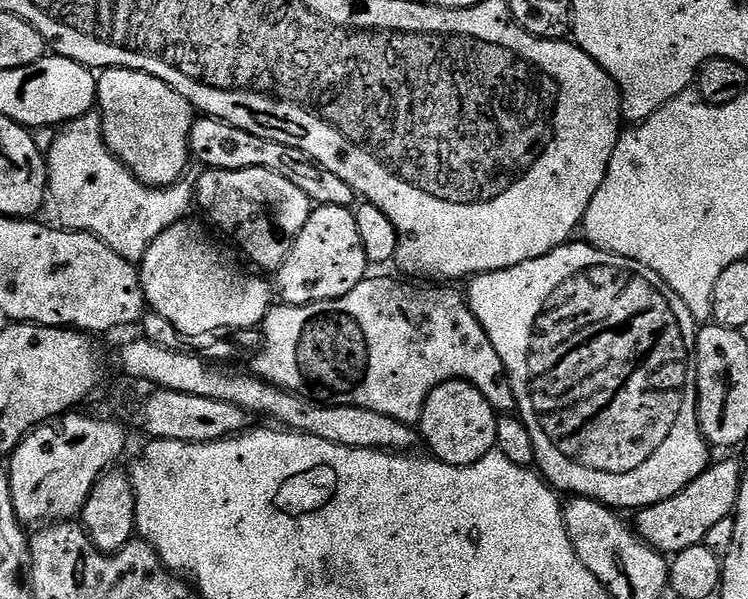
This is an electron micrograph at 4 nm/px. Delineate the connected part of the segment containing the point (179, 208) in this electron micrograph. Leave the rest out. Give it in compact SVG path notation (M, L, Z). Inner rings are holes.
M95 111L63 125L59 132L60 136L56 136L55 129L42 127L35 129L33 136L38 150L46 154L50 200L56 203L63 227L73 232L89 232L106 242L123 260L139 262L162 230L193 211L196 183L206 171L203 164L191 163L181 180L170 186L143 184L108 148Z

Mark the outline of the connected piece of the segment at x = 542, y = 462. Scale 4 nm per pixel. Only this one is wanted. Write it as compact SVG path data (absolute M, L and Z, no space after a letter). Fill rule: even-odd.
M587 242L576 243L562 244L544 256L513 268L471 277L466 299L490 342L494 342L494 350L498 350L498 358L502 358L504 369L508 371L508 380L516 399L516 412L524 421L526 430L530 430L530 438L534 438L535 467L539 475L557 493L585 496L613 510L649 508L658 502L666 502L666 498L674 498L674 494L690 486L690 482L694 482L694 478L701 476L710 466L710 445L702 434L696 413L694 357L698 321L690 314L686 302L682 302L682 298L678 298L678 294L674 294L674 290L670 290L667 282L654 274L654 270L642 266L642 262L603 252Z

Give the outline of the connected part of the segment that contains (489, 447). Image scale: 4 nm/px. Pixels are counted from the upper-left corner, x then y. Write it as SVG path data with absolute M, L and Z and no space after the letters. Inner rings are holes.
M448 380L444 384L439 384L430 394L430 398L426 398L426 406L420 415L418 432L423 443L424 440L428 443L428 448L432 451L429 453L435 459L450 466L470 466L496 448L497 419L496 409L490 406L490 402L486 402L486 398L482 398L482 394L473 384L467 384L465 380Z

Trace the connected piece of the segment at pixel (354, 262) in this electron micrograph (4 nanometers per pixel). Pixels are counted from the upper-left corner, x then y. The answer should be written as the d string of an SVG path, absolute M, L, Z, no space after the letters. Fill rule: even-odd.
M321 204L313 207L310 218L306 218L306 226L302 226L302 234L294 242L286 262L275 273L274 284L278 296L286 304L313 304L342 298L342 294L350 294L354 286L358 286L369 275L370 265L366 258L366 250L362 250L362 237L358 234L356 213L352 208Z

